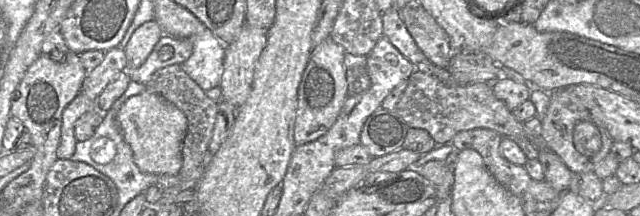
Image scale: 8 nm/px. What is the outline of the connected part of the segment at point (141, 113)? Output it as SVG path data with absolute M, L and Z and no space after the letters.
M144 90L129 97L117 112L117 122L141 172L177 175L182 167L182 145L188 120L182 110L161 95Z

